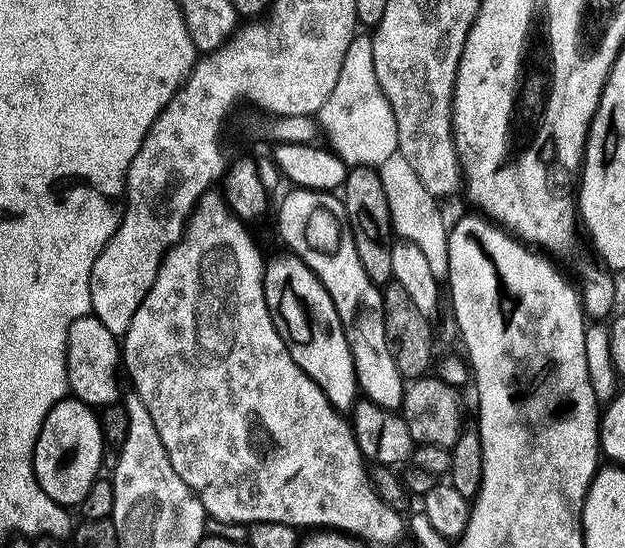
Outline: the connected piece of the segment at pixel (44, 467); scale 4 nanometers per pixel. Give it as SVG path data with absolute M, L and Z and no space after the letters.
M71 396L65 402L56 404L52 412L42 425L40 436L36 440L36 452L34 453L34 471L36 480L56 504L67 508L78 508L84 500L88 500L88 492L92 489L92 484L96 484L103 473L102 461L106 458L106 434L102 431L102 422L98 419L99 411L92 406L86 406Z

